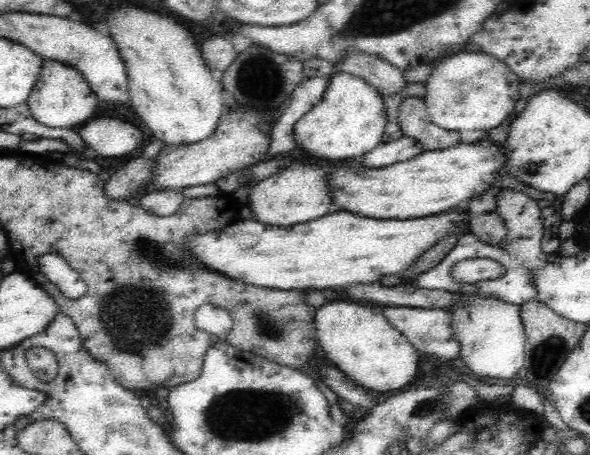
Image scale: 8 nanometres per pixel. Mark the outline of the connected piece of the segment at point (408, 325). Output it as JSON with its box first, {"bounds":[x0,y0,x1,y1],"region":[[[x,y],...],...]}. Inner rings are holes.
{"bounds":[381,306,459,358],"region":[[[397,306],[397,308],[381,308],[387,321],[401,333],[413,348],[423,354],[435,354],[439,358],[459,357],[459,341],[455,339],[452,330],[452,317],[449,312],[441,308],[411,308],[410,306]]]}

